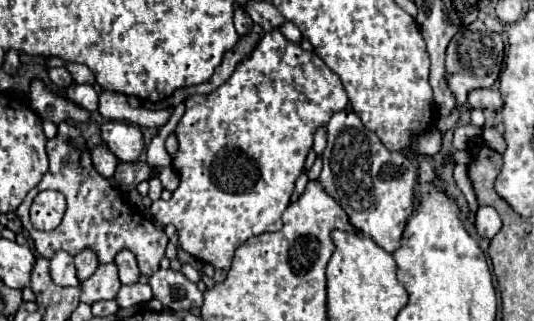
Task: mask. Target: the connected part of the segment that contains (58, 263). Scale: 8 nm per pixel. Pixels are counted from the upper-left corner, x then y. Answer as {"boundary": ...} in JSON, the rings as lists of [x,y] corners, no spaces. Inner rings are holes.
{"boundary":[[[59,250],[51,258],[49,274],[55,284],[59,286],[79,286],[79,280],[75,276],[75,266],[73,266],[73,256],[67,254],[65,250]]]}

